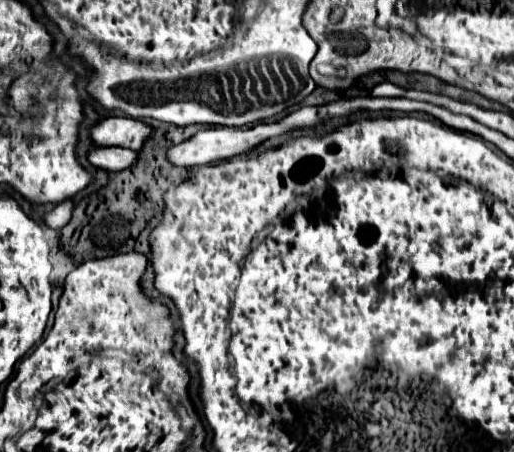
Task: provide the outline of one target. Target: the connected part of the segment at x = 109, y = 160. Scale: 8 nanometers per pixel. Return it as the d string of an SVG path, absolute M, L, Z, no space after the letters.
M95 147L87 153L87 161L93 167L105 169L105 171L119 171L133 165L137 159L137 153L125 147Z

